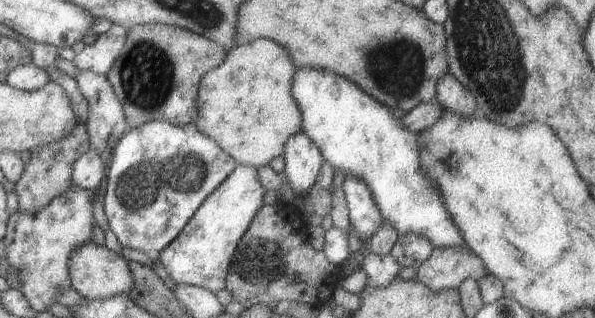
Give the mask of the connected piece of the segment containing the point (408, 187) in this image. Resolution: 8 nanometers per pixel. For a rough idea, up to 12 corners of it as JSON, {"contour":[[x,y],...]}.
{"contour":[[296,68],[301,130],[397,235],[467,247],[417,134],[347,77]]}

